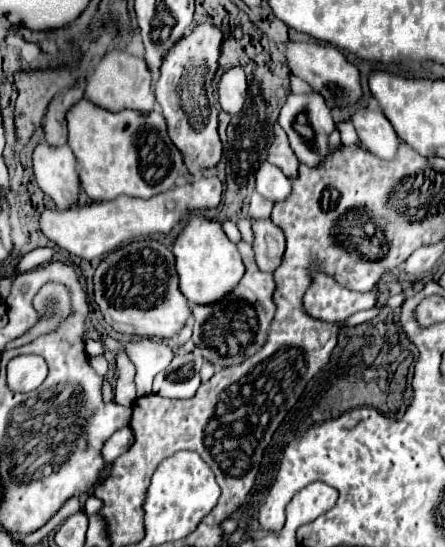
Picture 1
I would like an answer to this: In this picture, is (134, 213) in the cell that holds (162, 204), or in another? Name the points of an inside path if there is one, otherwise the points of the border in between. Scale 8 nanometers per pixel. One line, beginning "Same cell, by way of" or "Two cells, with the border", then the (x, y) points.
Same cell, by way of (148, 210)

